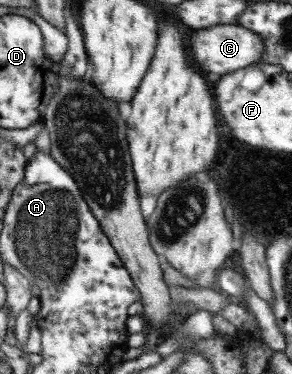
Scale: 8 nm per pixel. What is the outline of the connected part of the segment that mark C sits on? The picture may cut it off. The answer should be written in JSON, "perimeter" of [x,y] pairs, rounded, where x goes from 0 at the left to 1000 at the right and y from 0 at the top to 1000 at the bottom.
{"perimeter":[[[825,64],[733,70],[733,75],[702,75],[699,80],[664,80],[664,91],[651,96],[651,128],[664,160],[675,160],[682,179],[699,182],[705,193],[781,198],[781,193],[801,193],[801,187],[822,187],[822,182],[890,166],[908,147],[908,107]]]}

